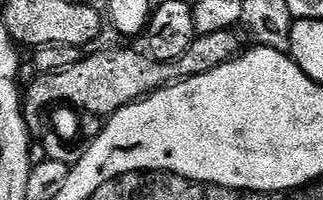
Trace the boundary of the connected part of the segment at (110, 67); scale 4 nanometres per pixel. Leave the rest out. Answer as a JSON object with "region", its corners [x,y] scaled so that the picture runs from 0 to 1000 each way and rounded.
{"region":[[[672,150],[672,170],[607,175],[585,250],[545,300],[474,300],[452,255],[415,260],[406,240],[331,240],[322,260],[260,275],[251,310],[214,330],[186,360],[124,360],[96,425],[80,425],[71,500],[71,585],[87,630],[108,620],[108,575],[130,540],[207,530],[272,560],[282,580],[337,590],[362,550],[467,475],[495,460],[526,420],[551,420],[622,370],[647,370],[647,350],[672,350],[697,310],[743,275],[737,155]]]}

